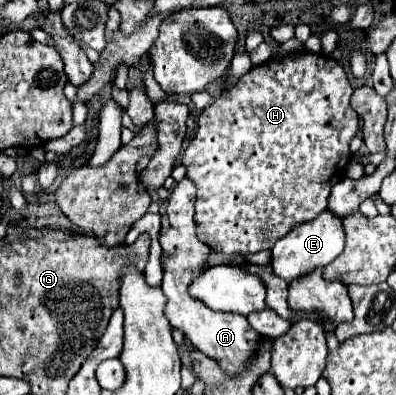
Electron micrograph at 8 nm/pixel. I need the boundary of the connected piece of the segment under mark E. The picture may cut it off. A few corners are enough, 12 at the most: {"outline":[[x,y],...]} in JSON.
{"outline":[[321,211],[275,243],[287,283],[345,249],[343,221]]}

